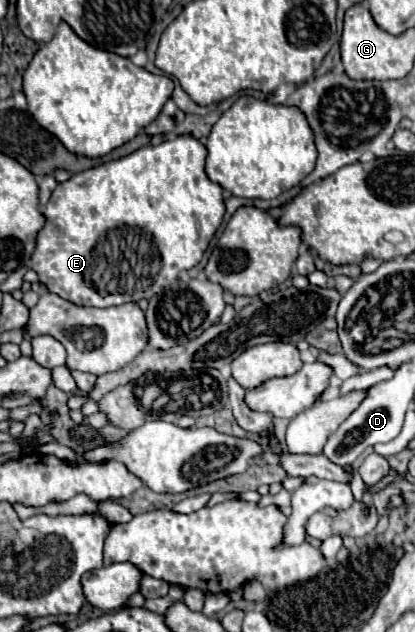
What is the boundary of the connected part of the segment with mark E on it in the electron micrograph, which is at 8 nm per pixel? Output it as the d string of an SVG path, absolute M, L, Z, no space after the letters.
M181 135L175 139L169 139L161 145L147 145L137 149L135 153L121 157L117 161L109 161L103 163L95 169L87 169L83 173L75 173L69 181L59 183L57 191L53 191L49 203L43 209L43 215L47 217L45 227L41 229L39 237L37 237L37 247L31 259L31 269L39 275L39 281L55 295L59 295L61 299L67 299L79 307L117 307L123 303L137 303L141 299L151 299L153 295L157 295L159 291L167 289L173 281L177 281L181 271L189 271L191 267L195 267L205 249L209 247L209 241L213 239L215 231L219 229L223 215L225 215L225 203L223 203L223 189L209 181L209 177L205 175L205 157L207 157L207 149L191 135Z

